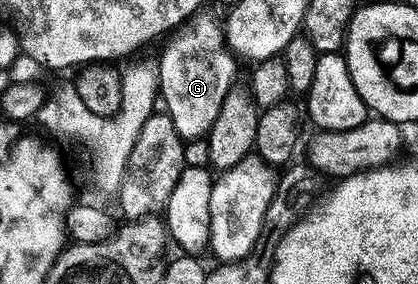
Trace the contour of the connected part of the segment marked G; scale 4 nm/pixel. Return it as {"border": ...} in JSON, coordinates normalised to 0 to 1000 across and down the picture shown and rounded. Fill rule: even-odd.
{"border":[[[469,60],[455,88],[431,102],[416,123],[419,141],[392,176],[380,218],[376,215],[380,345],[388,370],[392,359],[397,401],[411,415],[414,437],[421,440],[421,458],[438,493],[483,489],[493,479],[510,451],[510,423],[519,423],[519,394],[529,394],[529,373],[538,366],[543,331],[565,299],[562,229],[567,229],[567,208],[538,158],[533,95],[522,74],[514,81],[510,67],[486,60]]]}

